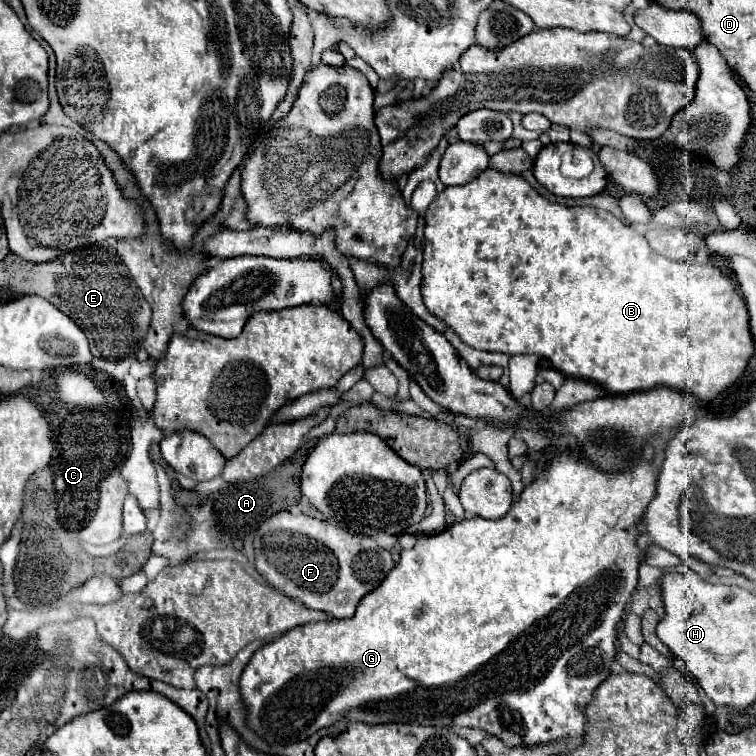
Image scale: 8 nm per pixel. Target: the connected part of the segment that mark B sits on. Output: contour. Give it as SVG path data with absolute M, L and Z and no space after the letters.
M492 168L484 170L466 186L448 186L434 198L426 212L424 228L424 262L422 262L422 296L430 314L446 322L468 346L486 352L504 354L538 354L546 356L552 366L564 376L586 378L600 384L608 394L628 394L638 390L650 390L654 386L668 386L690 392L700 402L714 400L720 392L728 390L746 370L750 356L754 354L754 340L748 324L748 308L736 294L734 284L712 264L676 262L656 254L646 238L624 222L614 222L614 214L592 206L564 206L542 198L522 176L502 174Z

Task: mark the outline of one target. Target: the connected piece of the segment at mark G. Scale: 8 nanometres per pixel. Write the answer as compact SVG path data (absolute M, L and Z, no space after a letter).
M576 452L558 454L546 464L542 478L534 480L524 488L520 498L512 504L512 510L498 520L470 518L452 524L440 534L418 536L414 548L404 550L400 562L390 570L378 590L372 590L362 598L354 618L350 620L328 620L310 622L284 632L274 642L262 646L252 660L246 664L240 676L240 694L246 704L248 726L270 744L294 744L310 738L314 732L332 726L338 720L348 718L348 722L364 724L420 724L420 726L470 726L482 728L492 736L498 736L508 746L532 746L548 740L558 740L564 736L584 734L582 706L590 702L592 692L608 678L610 664L614 660L616 648L616 628L624 616L624 608L636 588L636 574L640 564L638 538L638 518L642 518L646 506L654 498L656 488L656 468L646 458L640 458L632 470L626 472L600 472L588 466L586 458Z

